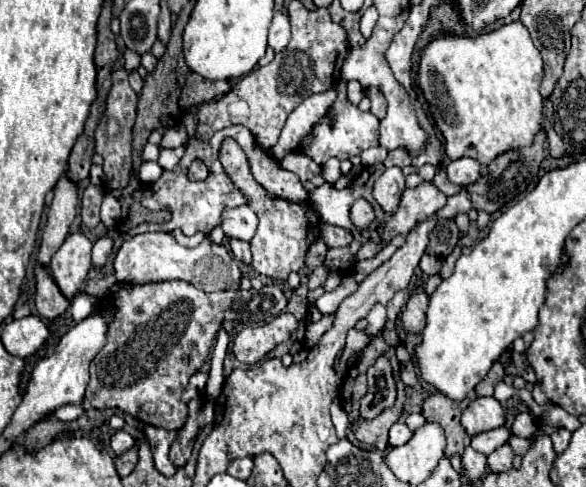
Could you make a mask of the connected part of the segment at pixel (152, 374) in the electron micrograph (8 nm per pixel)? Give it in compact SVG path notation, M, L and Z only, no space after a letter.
M170 280L170 282L154 282L154 284L142 284L142 286L138 286L138 284L116 284L114 288L112 288L112 292L110 292L110 296L106 296L106 298L102 298L100 302L114 302L114 306L118 308L118 312L116 312L116 320L110 324L110 328L108 328L108 340L106 340L106 346L98 352L98 356L92 360L92 366L90 366L90 382L88 382L88 388L86 388L86 400L94 406L94 408L120 408L120 410L124 410L126 414L130 414L130 416L134 416L134 418L138 418L138 420L142 420L142 422L146 422L146 424L154 424L154 426L158 426L158 428L164 428L164 430L180 430L184 424L186 424L186 418L188 418L188 406L182 402L182 392L184 392L184 388L186 388L186 384L188 384L188 380L190 380L190 376L192 374L196 374L200 368L202 368L202 364L206 362L206 358L208 358L208 354L210 354L210 348L212 348L212 344L214 344L214 340L216 340L216 334L218 334L218 330L222 328L222 324L226 322L226 320L230 320L230 322L244 322L244 324L260 324L260 320L262 322L268 322L268 320L272 320L272 318L276 318L284 308L286 308L286 304L288 304L288 300L286 300L286 296L284 296L284 292L282 292L282 288L278 286L278 284L266 284L266 286L262 286L260 288L262 290L262 300L260 300L260 292L256 292L256 290L242 290L242 288L238 288L238 290L222 290L222 292L210 292L210 294L206 294L206 292L202 292L202 290L198 290L198 288L194 288L192 284L188 284L188 282L182 282L182 280Z

